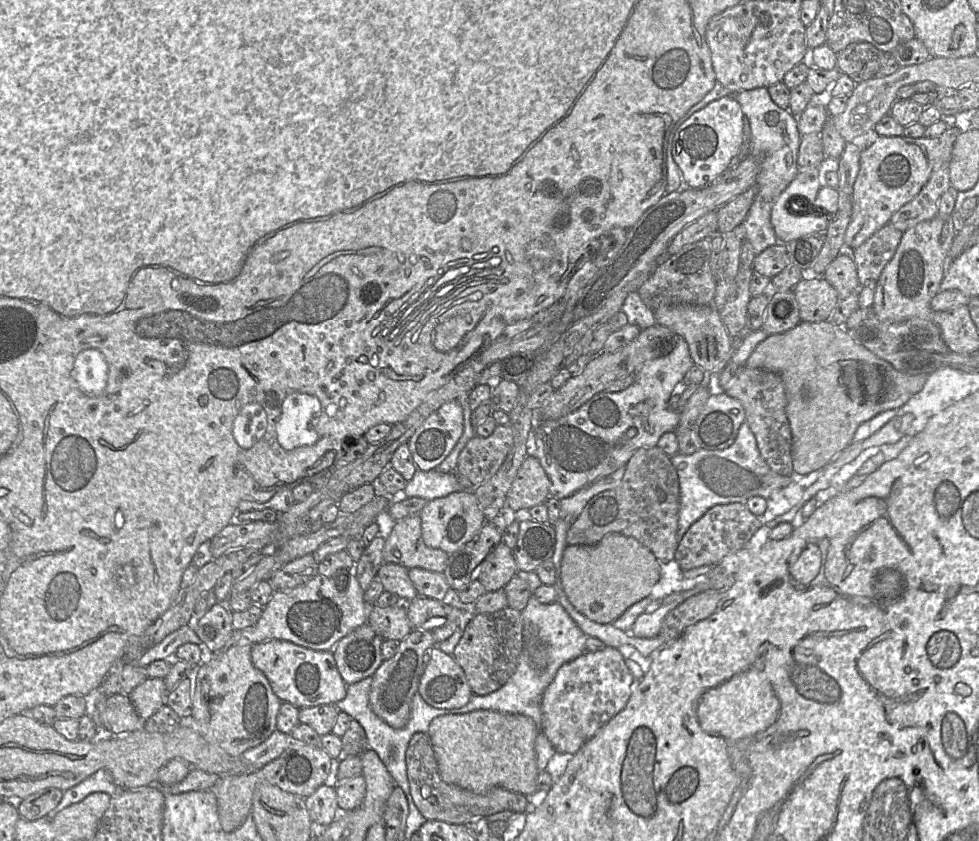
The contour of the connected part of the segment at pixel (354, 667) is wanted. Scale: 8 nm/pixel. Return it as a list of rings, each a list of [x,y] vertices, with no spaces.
[[[365,623],[336,643],[332,654],[347,685],[373,676],[384,661],[381,654],[383,640],[385,639]]]

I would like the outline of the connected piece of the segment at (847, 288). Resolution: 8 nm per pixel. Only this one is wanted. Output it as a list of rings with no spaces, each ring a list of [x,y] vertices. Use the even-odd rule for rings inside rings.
[[[844,250],[826,268],[822,275],[837,291],[838,301],[859,292],[857,266],[850,252]]]

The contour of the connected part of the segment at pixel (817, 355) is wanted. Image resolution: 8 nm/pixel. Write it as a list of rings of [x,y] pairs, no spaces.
[[[830,320],[800,321],[791,330],[768,335],[756,346],[745,365],[772,371],[782,378],[787,398],[786,415],[792,434],[793,471],[800,475],[808,475],[825,467],[837,453],[853,442],[860,424],[886,410],[899,409],[923,388],[928,377],[927,374],[912,375],[898,371],[859,344],[848,329]]]

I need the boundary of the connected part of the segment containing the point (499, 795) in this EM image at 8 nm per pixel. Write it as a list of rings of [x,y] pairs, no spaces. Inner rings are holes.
[[[427,733],[413,734],[405,756],[410,794],[417,809],[426,820],[463,824],[503,810],[527,813],[528,801],[521,793],[505,788],[493,788],[488,792],[476,794],[445,782],[439,774],[436,756]]]

